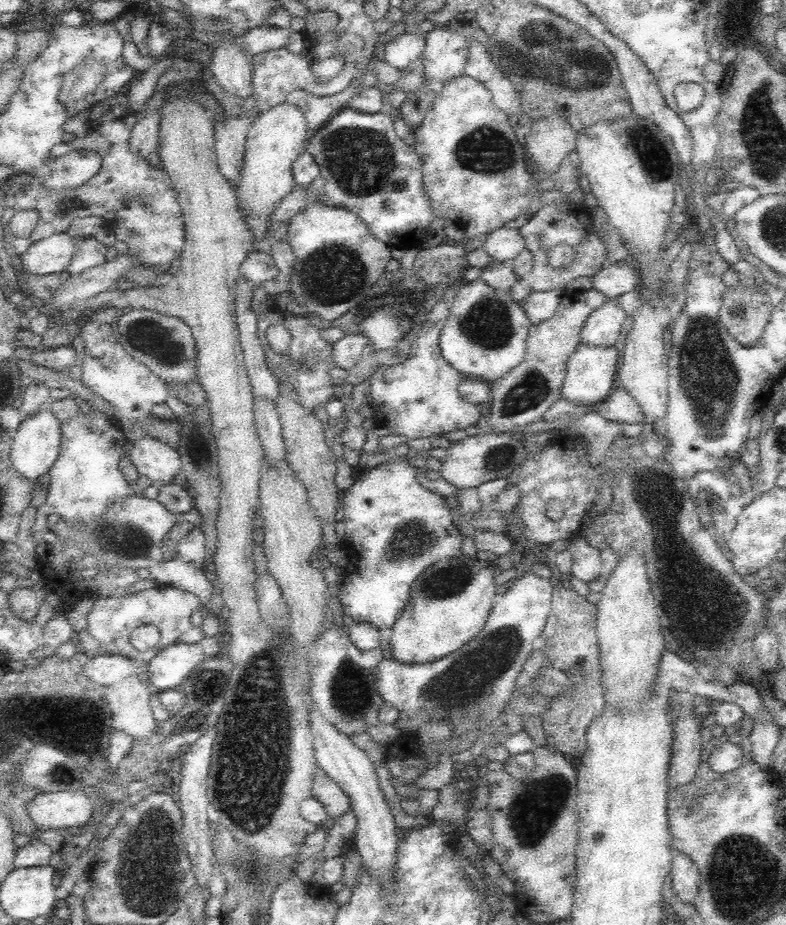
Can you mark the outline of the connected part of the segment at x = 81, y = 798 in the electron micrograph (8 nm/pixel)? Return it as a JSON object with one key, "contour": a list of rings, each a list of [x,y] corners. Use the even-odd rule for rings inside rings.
{"contour":[[[82,790],[38,793],[27,804],[30,820],[42,830],[84,826],[92,815],[93,803]]]}

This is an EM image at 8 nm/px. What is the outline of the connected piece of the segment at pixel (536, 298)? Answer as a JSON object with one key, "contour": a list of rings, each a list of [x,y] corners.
{"contour":[[[548,290],[548,292],[530,293],[520,302],[530,322],[534,325],[548,320],[564,300],[564,290]]]}

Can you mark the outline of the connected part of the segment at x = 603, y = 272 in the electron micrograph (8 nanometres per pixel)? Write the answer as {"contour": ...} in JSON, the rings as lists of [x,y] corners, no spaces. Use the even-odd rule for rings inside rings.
{"contour":[[[631,258],[615,263],[606,263],[596,274],[592,275],[592,287],[602,292],[606,299],[614,299],[620,294],[638,288],[640,272]]]}

